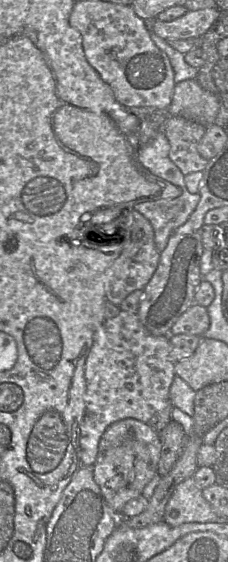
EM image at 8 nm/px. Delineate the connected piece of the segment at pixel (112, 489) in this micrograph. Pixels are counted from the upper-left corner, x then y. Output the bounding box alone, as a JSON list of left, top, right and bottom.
[92,418,161,513]

